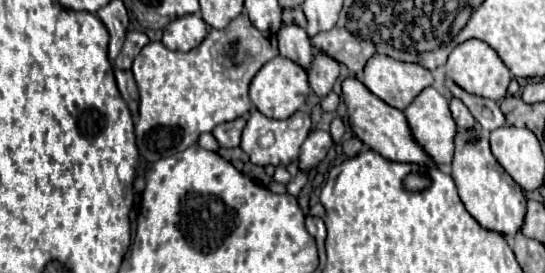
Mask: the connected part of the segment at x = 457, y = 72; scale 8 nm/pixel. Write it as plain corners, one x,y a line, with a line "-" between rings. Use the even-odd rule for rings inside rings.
468,39
468,41
456,45
456,49
450,53
450,57
446,61
446,75
458,87
462,87
466,93
472,93
478,97
488,97
494,101
504,99
506,89
512,81
512,73
504,65
504,61
498,57
498,53
488,43
484,43
480,39

